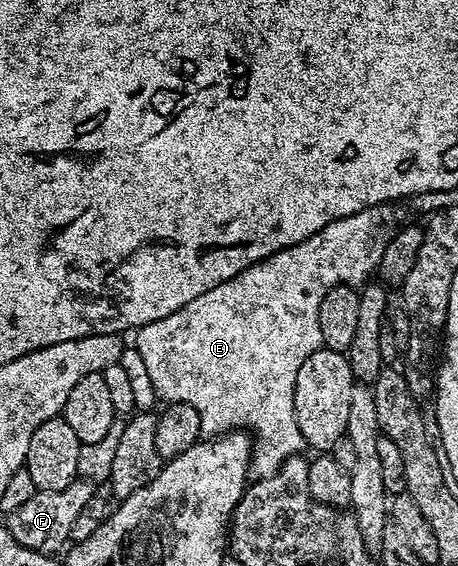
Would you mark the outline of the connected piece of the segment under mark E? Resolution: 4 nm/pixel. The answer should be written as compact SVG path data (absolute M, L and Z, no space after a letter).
M396 204L368 206L362 212L354 212L354 216L335 218L330 224L326 224L326 228L322 228L314 236L310 236L290 248L279 250L277 254L272 254L262 262L255 262L250 268L238 272L238 276L218 284L218 288L210 288L210 292L202 292L202 296L190 300L190 304L178 308L178 312L174 312L162 320L154 320L135 331L134 349L142 356L142 360L146 360L146 372L150 372L150 380L154 383L157 399L163 400L165 403L185 402L190 404L190 408L194 408L198 412L198 416L202 416L201 435L207 436L209 439L219 438L233 432L250 432L253 441L250 474L253 479L259 480L274 476L274 472L278 472L282 468L282 464L286 460L290 460L290 456L301 453L305 449L306 443L302 436L302 428L298 428L298 420L294 416L294 384L298 380L298 368L302 368L302 364L306 364L308 357L324 346L322 328L318 324L318 308L322 304L324 293L331 286L338 286L345 280L352 280L348 278L368 280L373 277L374 263L379 264L382 260L383 250L398 229L400 222L398 221L400 218L398 207L399 205Z

